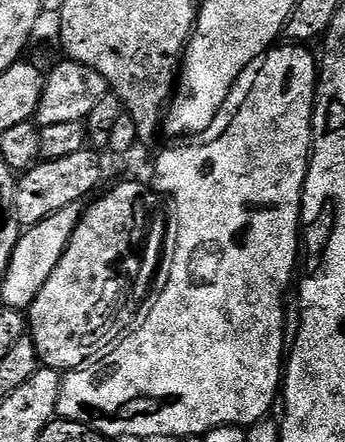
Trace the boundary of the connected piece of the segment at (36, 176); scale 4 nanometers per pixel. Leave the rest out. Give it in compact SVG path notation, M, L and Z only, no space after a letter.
M85 150L78 154L70 154L70 158L58 158L57 160L45 160L37 162L29 172L23 173L16 180L16 220L21 229L32 228L42 218L50 218L58 210L62 210L71 204L81 203L85 198L91 197L96 183L100 180L100 164L96 161L97 153Z

